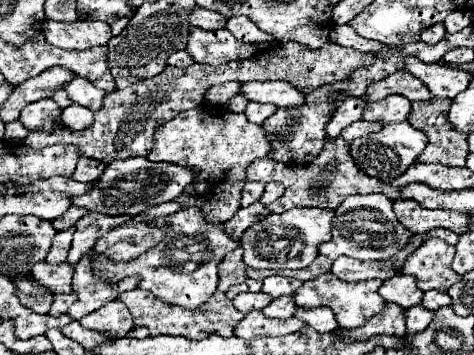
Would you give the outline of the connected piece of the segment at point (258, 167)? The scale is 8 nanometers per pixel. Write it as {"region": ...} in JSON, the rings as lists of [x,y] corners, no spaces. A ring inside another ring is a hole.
{"region":[[[336,138],[334,144],[326,140],[320,156],[312,164],[306,164],[306,166],[286,166],[286,164],[280,164],[276,160],[270,160],[270,158],[254,160],[246,168],[246,180],[276,180],[276,182],[284,184],[286,194],[282,194],[276,202],[272,202],[268,206],[270,212],[276,212],[276,214],[282,214],[282,212],[296,208],[296,206],[316,206],[316,208],[332,208],[334,210],[350,194],[382,192],[388,198],[396,200],[396,192],[400,192],[390,182],[372,180],[370,176],[364,176],[364,172],[360,172],[356,168],[356,164],[348,152],[348,144],[342,138]]]}

